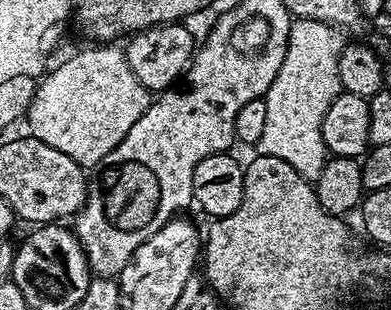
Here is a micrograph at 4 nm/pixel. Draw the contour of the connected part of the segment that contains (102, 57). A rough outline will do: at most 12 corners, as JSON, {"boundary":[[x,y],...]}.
{"boundary":[[112,44],[39,81],[31,137],[86,170],[150,107]]}

